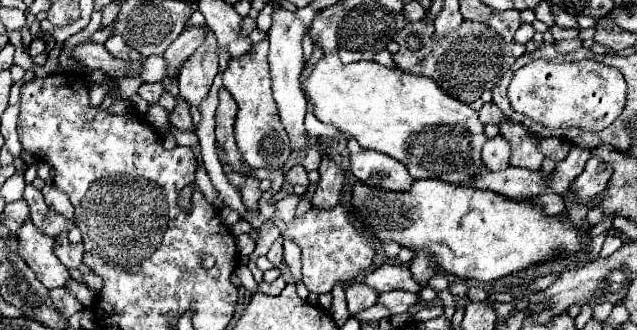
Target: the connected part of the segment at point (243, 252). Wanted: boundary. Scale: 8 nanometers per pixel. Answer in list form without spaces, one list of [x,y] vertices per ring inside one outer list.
[[[239,235],[239,237],[235,239],[235,243],[237,243],[237,253],[239,253],[241,259],[245,259],[247,255],[251,255],[253,249],[255,249],[253,241],[249,239],[249,235]]]

